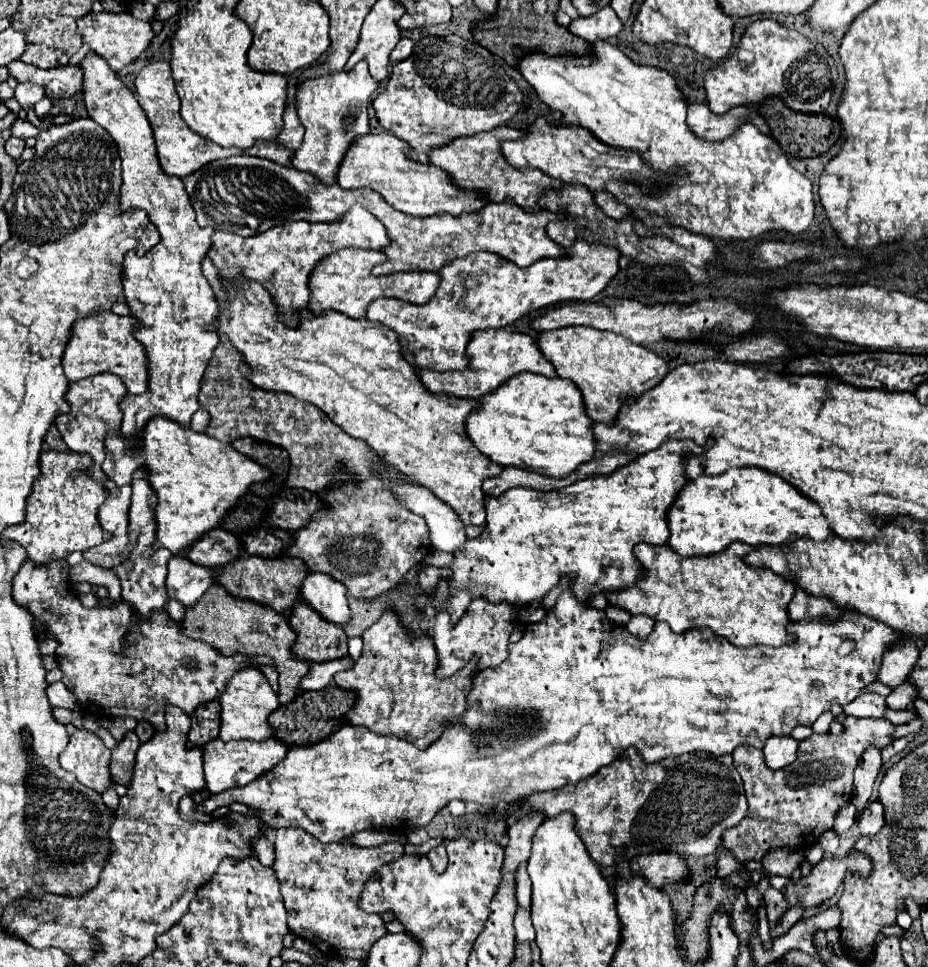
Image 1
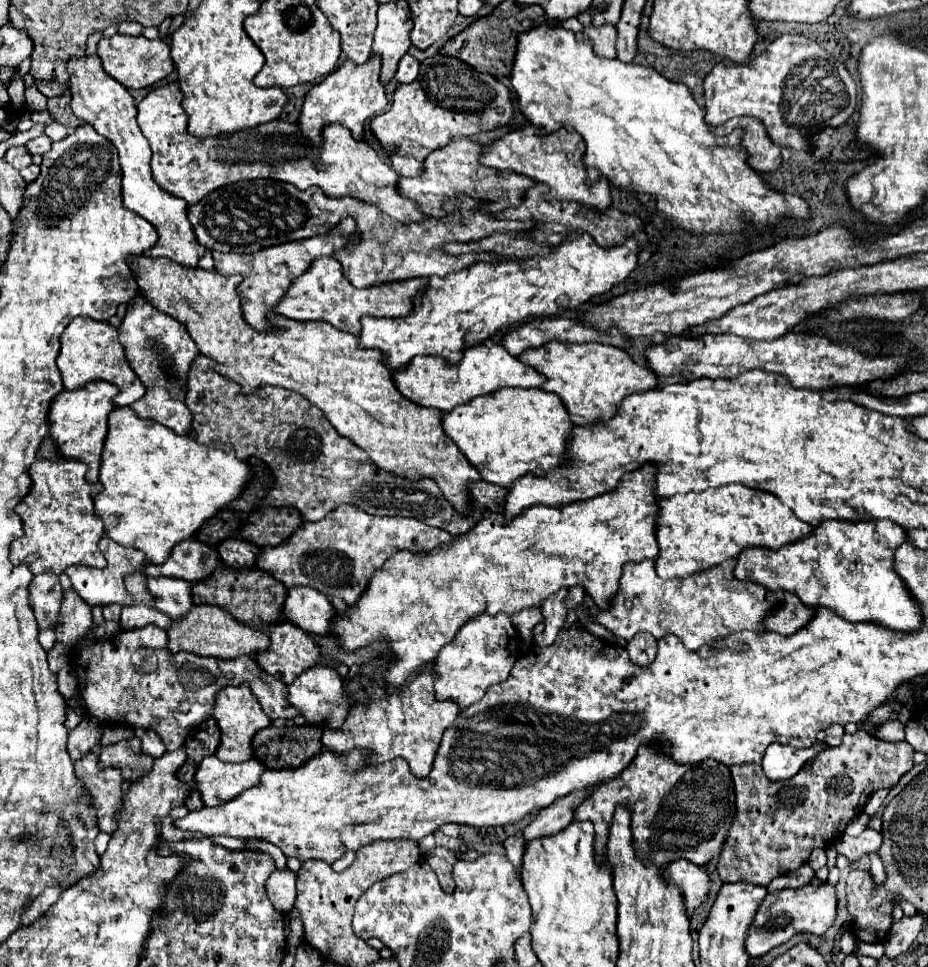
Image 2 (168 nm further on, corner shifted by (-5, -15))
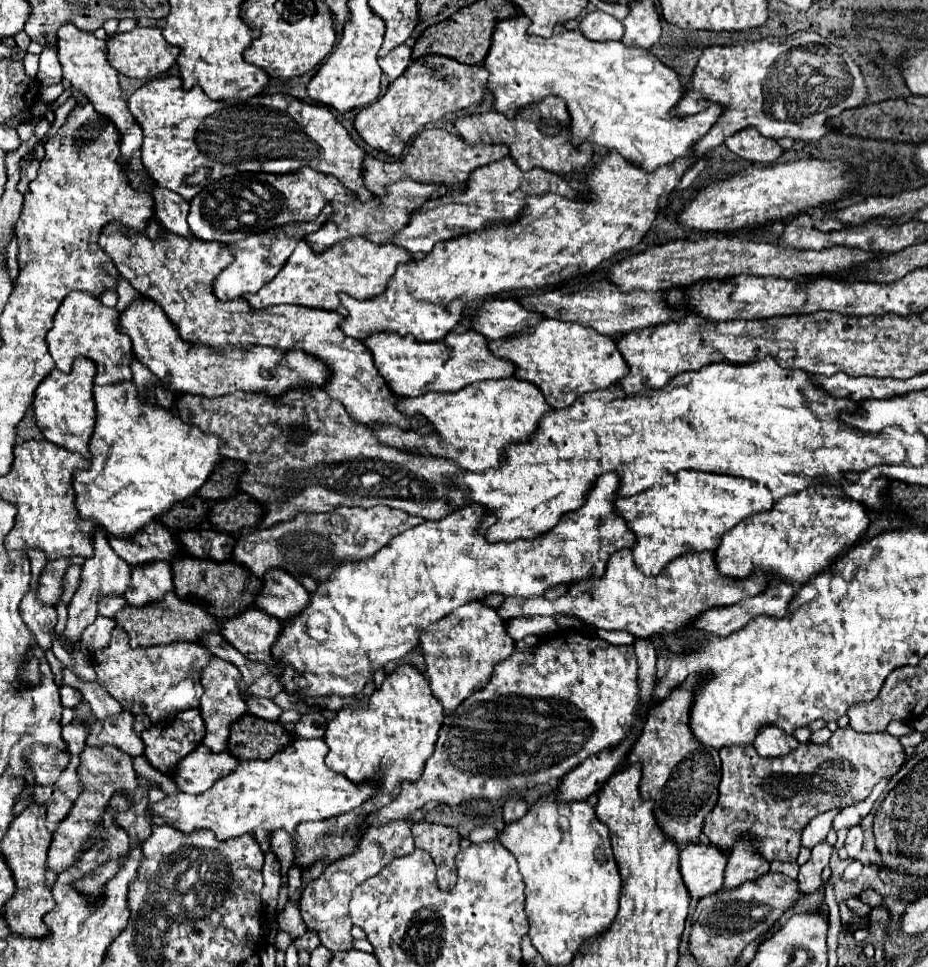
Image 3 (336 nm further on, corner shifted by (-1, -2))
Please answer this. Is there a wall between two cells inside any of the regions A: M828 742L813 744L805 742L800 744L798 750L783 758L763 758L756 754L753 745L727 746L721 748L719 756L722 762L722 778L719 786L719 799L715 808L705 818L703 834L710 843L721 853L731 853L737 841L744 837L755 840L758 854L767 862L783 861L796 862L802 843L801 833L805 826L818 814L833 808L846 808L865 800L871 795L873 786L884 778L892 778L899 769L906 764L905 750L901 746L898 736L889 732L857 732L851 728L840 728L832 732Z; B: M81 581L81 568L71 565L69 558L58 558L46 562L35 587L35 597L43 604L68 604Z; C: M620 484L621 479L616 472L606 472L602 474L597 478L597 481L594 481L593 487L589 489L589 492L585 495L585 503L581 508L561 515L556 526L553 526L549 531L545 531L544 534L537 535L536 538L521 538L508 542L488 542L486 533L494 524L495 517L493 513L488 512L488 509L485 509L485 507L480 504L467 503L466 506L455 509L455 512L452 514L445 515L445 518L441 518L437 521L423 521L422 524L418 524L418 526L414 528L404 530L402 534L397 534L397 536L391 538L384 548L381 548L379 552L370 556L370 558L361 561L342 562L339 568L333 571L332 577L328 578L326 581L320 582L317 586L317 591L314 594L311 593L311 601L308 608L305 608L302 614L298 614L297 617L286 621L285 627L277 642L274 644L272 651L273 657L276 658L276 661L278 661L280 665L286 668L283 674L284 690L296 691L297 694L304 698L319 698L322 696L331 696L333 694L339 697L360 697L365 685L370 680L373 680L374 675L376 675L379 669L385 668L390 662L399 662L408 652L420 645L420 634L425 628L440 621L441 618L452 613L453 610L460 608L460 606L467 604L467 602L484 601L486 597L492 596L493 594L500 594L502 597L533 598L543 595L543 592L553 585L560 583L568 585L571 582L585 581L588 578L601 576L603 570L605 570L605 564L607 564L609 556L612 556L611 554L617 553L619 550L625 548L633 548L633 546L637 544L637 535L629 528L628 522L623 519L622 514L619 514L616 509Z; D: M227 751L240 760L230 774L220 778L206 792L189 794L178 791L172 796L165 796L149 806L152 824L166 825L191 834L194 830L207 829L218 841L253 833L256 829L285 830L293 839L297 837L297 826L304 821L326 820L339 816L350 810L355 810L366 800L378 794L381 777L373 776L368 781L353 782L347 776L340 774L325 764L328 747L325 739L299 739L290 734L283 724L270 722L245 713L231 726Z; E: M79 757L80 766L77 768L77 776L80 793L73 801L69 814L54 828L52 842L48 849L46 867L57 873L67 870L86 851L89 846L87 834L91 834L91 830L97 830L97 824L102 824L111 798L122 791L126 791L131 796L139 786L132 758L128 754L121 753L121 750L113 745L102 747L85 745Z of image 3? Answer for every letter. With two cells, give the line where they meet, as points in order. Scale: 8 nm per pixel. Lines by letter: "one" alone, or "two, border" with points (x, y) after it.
A: one
B: two, border (70, 565), (64, 571), (58, 601)
C: one
D: two, border (295, 738), (279, 752), (267, 759), (255, 758), (240, 761)
E: one

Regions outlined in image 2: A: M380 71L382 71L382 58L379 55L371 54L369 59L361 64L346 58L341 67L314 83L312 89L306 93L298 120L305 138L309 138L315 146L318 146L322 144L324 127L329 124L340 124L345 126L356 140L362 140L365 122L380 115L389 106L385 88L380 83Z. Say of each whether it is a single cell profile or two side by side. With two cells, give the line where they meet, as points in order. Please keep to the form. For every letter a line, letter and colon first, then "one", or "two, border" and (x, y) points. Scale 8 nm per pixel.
A: one

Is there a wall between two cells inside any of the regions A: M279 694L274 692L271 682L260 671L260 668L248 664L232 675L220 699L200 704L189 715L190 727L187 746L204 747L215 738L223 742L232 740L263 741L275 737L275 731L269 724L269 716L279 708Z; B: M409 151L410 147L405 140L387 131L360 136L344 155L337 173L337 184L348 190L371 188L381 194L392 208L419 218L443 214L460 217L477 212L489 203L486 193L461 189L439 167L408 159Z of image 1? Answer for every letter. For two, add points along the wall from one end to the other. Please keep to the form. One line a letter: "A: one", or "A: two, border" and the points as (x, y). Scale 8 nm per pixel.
A: two, border (219, 699), (219, 718), (218, 737)
B: one

